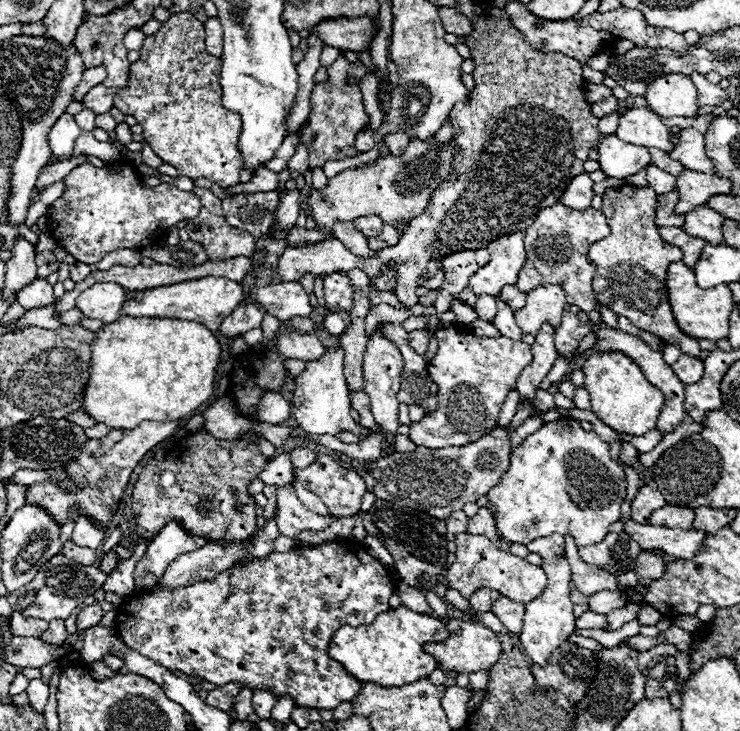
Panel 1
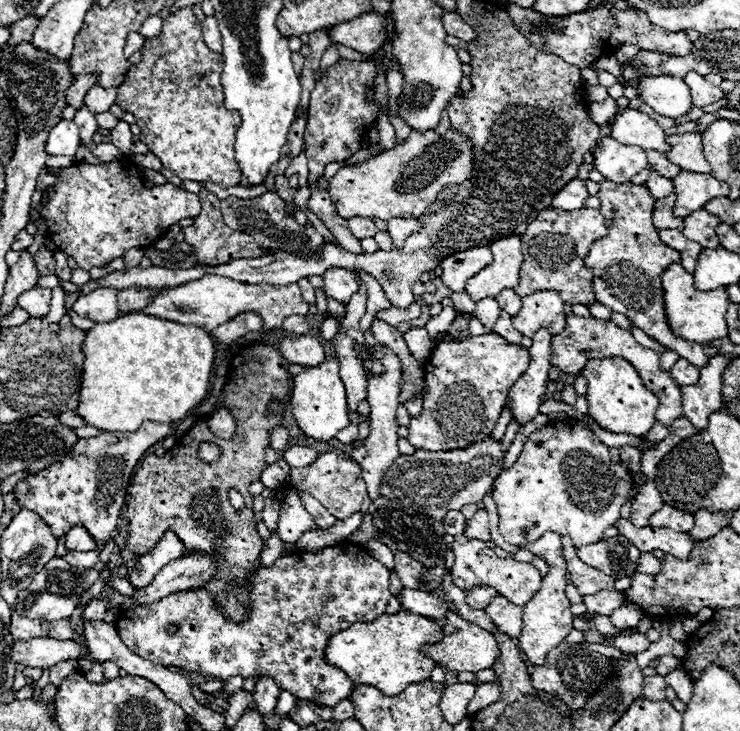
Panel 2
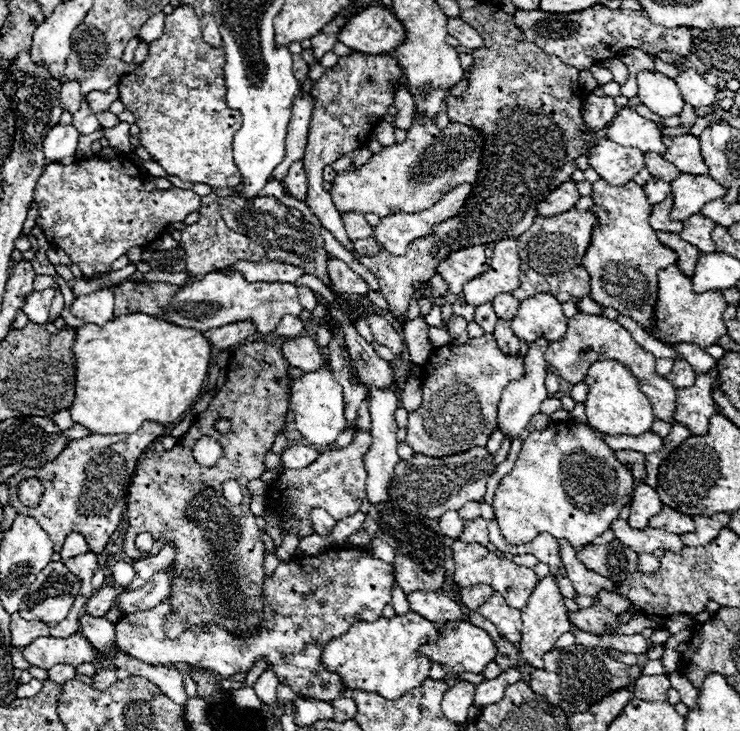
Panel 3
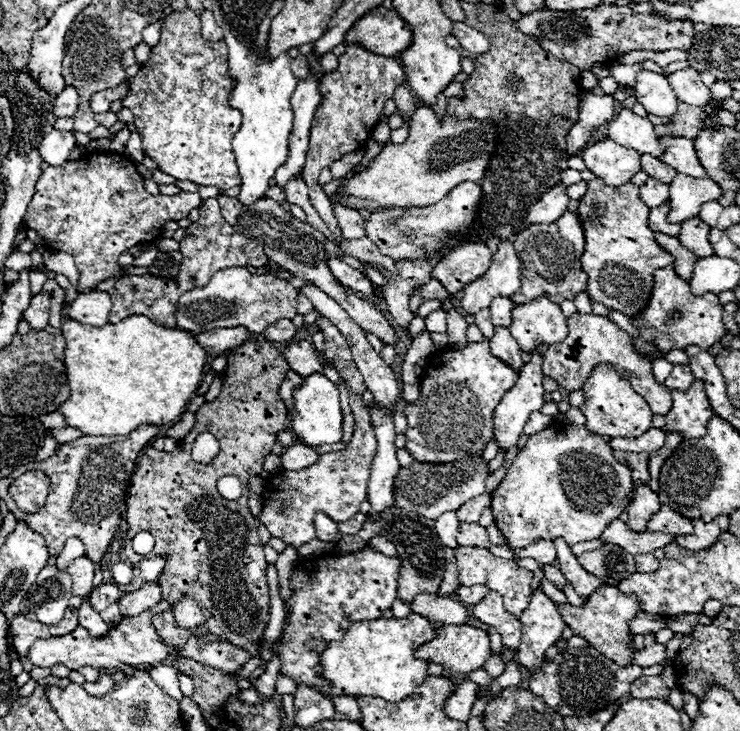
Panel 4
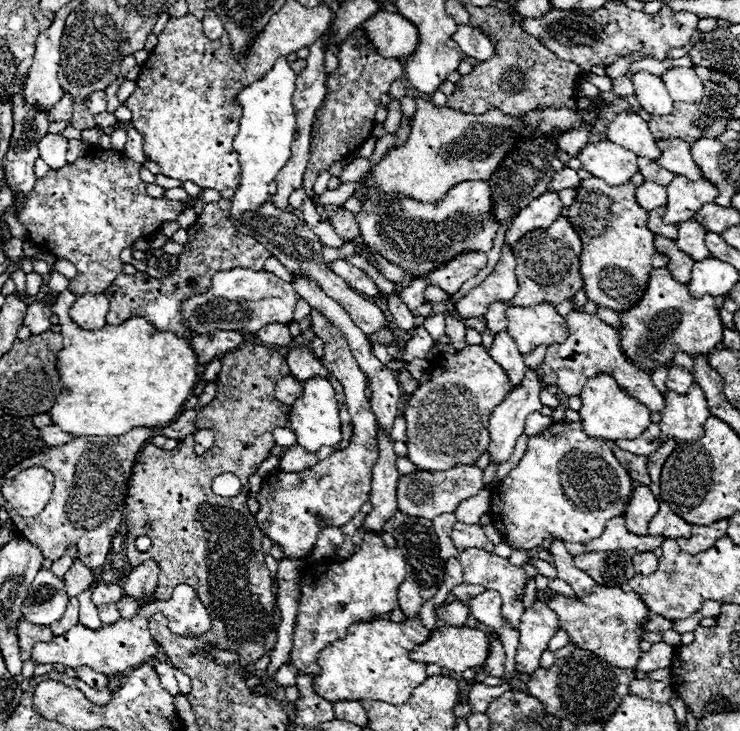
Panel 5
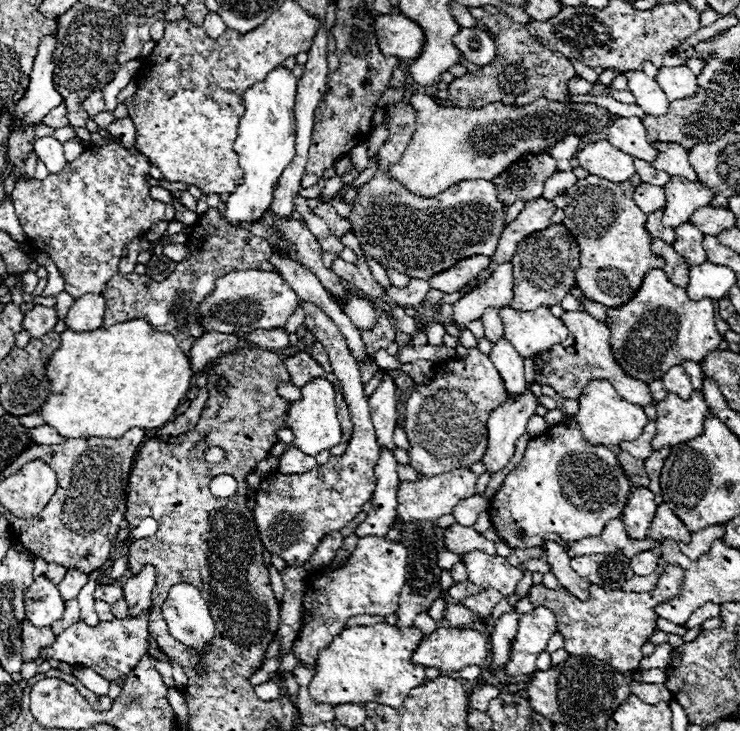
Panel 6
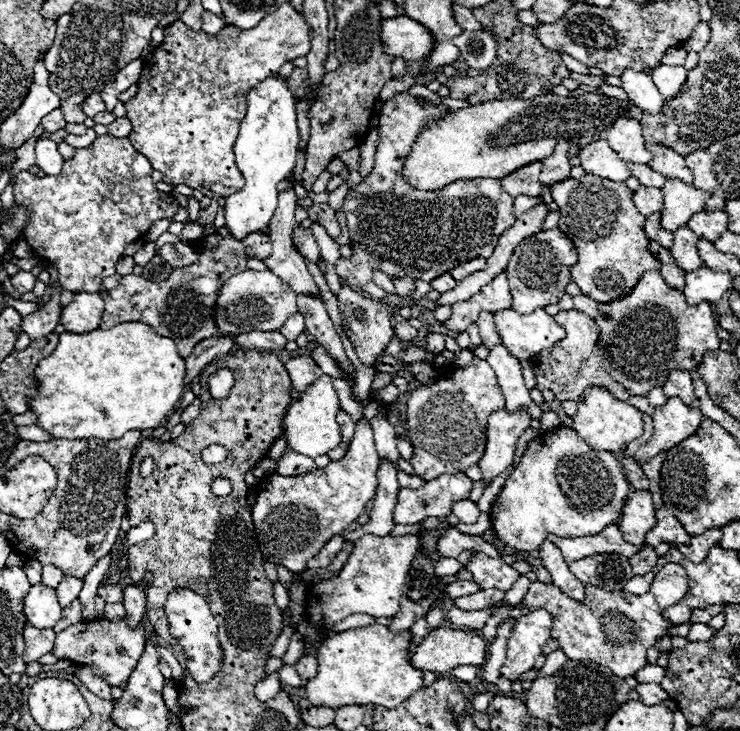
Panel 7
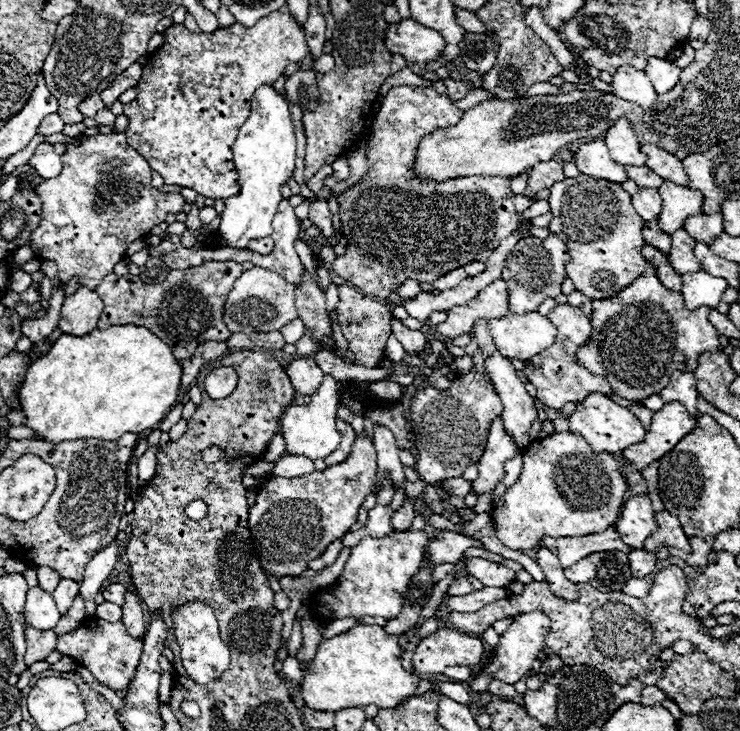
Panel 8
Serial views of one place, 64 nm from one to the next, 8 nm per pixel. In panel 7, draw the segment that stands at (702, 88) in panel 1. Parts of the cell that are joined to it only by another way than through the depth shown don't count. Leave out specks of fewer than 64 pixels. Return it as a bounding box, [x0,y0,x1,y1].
[652,64,688,98]

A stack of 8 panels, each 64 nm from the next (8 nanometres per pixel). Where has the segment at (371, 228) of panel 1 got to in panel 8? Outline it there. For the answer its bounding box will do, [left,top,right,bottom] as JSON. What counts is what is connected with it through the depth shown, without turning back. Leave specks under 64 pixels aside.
[308,200,336,238]

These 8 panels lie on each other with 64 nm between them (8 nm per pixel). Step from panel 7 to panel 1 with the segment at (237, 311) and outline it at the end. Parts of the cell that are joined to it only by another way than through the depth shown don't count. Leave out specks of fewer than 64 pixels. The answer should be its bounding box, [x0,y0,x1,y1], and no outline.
[122,276,312,332]

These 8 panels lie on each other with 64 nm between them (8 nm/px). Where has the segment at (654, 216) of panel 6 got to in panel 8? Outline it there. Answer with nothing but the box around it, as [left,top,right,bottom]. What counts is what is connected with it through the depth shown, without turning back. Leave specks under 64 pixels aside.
[642,220,672,252]

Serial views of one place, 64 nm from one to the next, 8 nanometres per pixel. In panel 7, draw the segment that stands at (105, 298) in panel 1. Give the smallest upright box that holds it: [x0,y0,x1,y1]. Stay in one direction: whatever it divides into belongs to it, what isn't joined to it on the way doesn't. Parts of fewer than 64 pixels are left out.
[60,292,104,334]

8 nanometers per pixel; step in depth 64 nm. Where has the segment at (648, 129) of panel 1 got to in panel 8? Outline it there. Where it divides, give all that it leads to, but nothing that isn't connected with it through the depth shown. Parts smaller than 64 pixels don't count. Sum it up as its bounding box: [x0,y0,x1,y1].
[604,118,648,166]

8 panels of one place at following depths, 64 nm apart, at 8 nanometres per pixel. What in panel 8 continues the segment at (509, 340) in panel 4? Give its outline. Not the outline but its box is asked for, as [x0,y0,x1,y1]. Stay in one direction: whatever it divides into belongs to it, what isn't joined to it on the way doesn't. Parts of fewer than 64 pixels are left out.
[484,350,538,448]

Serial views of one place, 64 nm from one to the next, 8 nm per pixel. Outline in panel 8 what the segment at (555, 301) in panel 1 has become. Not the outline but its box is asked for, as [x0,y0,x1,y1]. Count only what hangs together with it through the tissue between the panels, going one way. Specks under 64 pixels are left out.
[490,312,558,362]

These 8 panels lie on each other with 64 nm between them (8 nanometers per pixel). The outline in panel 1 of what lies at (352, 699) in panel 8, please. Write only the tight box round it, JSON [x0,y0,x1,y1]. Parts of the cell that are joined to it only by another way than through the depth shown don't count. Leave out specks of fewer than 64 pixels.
[330,606,450,688]

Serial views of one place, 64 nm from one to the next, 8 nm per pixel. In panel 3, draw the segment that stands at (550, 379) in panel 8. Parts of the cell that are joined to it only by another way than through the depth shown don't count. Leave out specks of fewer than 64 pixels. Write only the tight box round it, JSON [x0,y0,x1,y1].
[546,312,676,422]

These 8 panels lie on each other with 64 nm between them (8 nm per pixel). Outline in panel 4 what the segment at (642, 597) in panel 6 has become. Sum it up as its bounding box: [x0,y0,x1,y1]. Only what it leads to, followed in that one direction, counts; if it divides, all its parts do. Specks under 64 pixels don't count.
[558,586,640,666]

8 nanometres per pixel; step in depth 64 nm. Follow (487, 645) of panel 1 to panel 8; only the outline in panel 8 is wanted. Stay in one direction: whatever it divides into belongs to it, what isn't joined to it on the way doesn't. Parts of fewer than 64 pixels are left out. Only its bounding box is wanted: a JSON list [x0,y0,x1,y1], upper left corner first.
[412,628,484,676]

